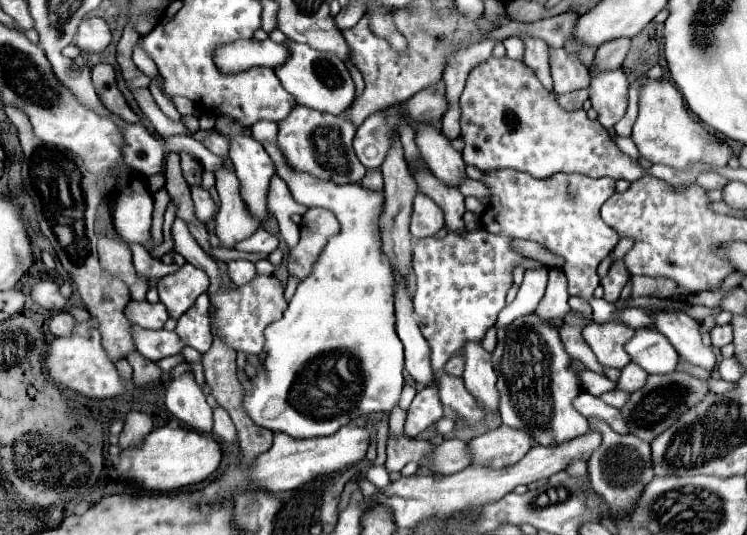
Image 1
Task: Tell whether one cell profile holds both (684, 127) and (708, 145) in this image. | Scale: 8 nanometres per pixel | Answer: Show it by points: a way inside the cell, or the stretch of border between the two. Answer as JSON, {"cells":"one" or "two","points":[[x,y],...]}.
{"cells":"one","points":[[690,144]]}

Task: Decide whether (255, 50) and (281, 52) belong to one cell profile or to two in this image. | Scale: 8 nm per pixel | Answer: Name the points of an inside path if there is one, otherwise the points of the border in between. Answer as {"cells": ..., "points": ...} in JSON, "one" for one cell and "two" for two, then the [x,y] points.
{"cells":"one","points":[[268,53]]}

